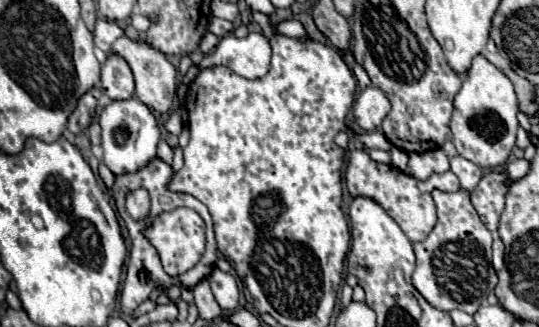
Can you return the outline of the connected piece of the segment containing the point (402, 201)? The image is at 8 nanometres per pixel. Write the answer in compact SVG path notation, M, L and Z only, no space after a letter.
M362 149L350 151L348 165L346 165L346 185L348 185L348 191L352 197L366 195L366 197L372 197L376 203L380 203L386 209L386 213L400 225L400 229L406 233L406 237L410 241L422 241L422 237L426 237L430 233L430 229L436 225L436 211L434 211L436 205L432 199L432 191L434 189L440 189L440 191L458 191L460 189L458 177L452 171L436 173L430 179L420 181L412 175L406 175L406 173L394 169L392 165L376 163Z

